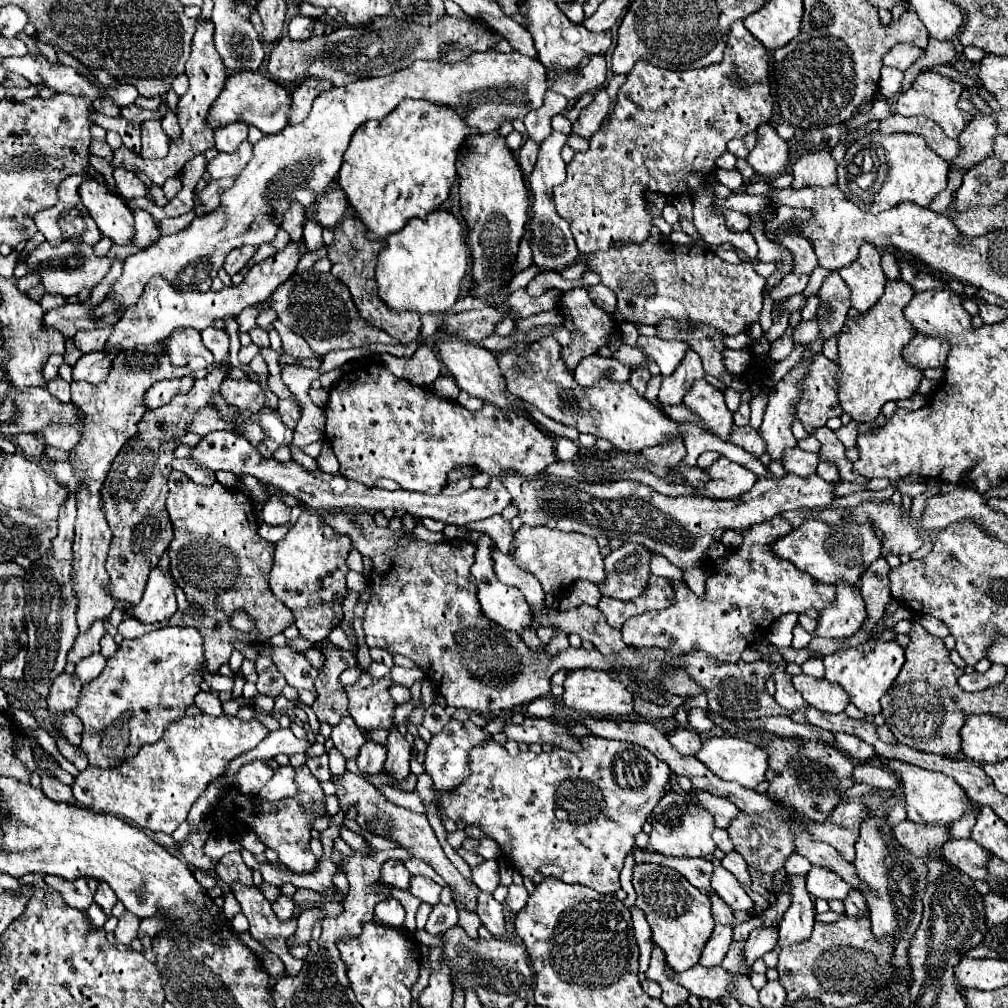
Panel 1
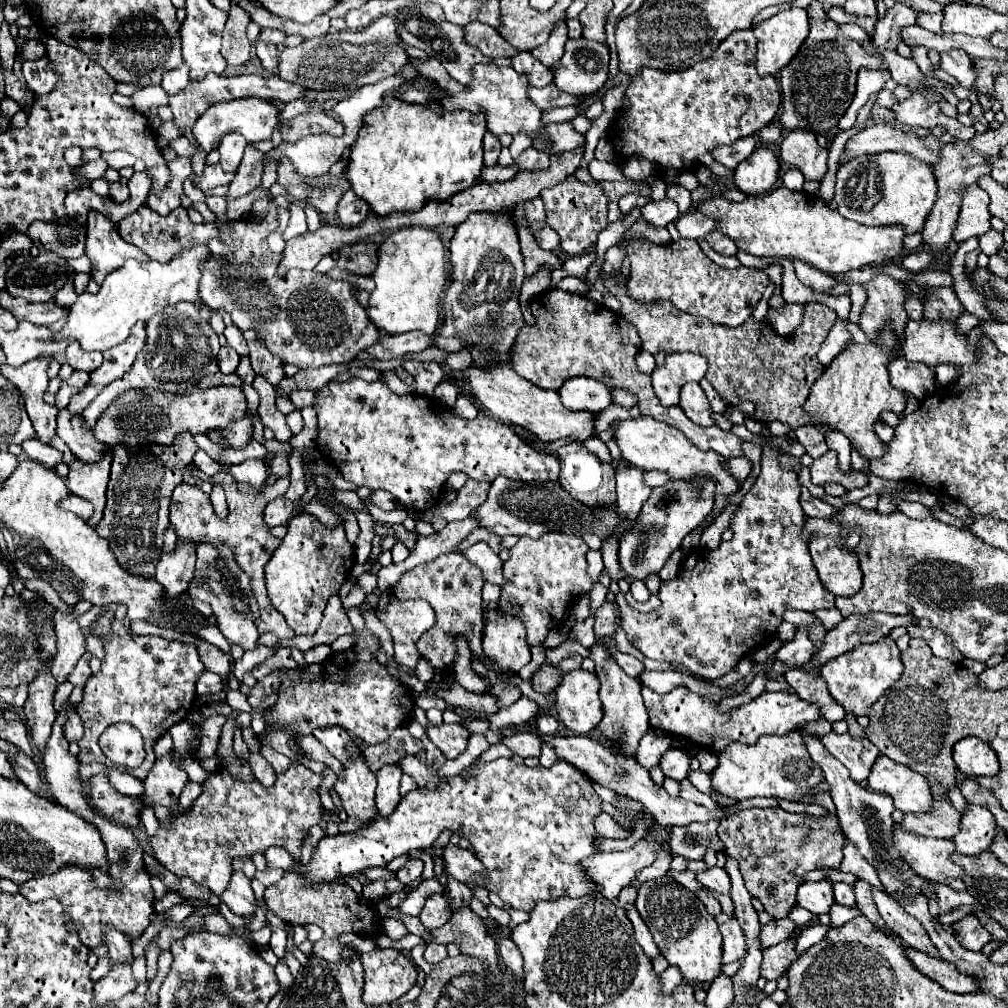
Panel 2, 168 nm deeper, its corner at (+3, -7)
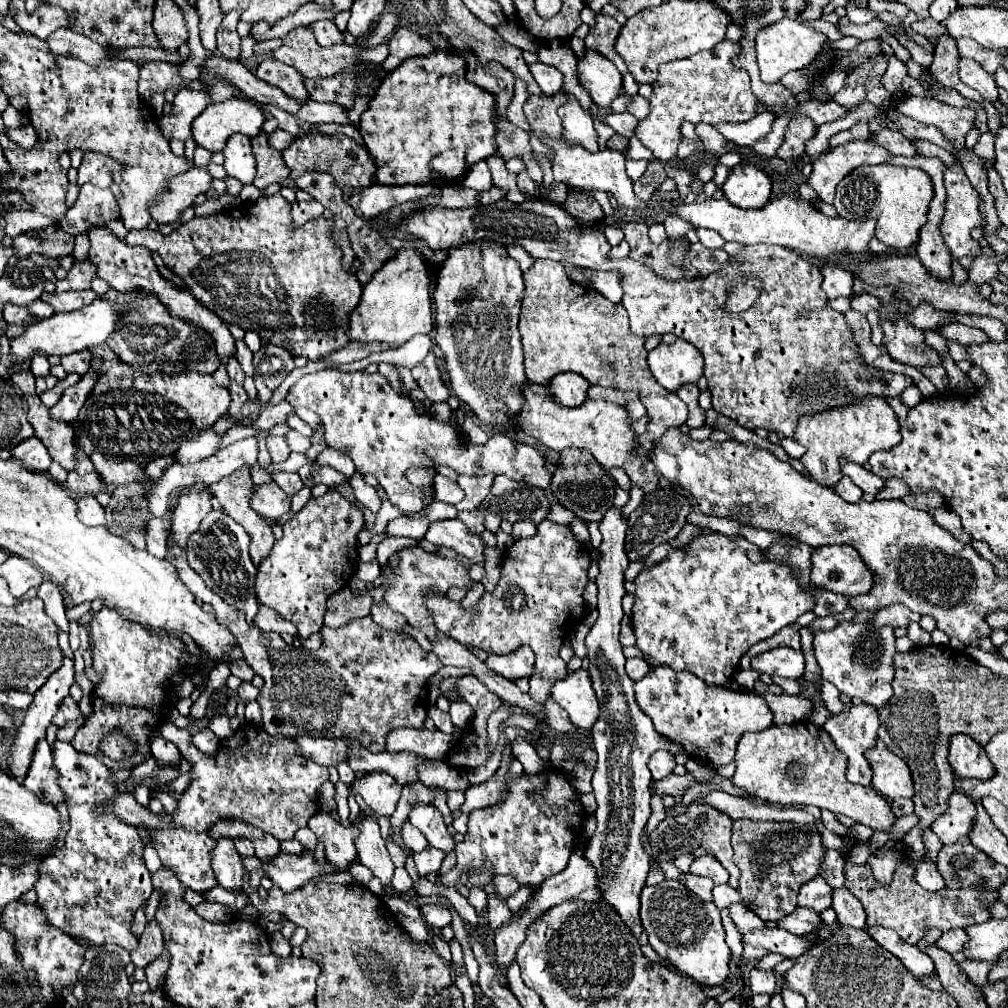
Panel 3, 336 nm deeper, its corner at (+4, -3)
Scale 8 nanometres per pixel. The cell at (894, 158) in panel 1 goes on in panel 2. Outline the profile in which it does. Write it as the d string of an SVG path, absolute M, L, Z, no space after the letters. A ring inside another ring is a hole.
M875 154L871 158L855 158L855 162L847 162L847 164L839 166L839 172L837 172L837 186L835 186L835 204L837 204L837 210L839 210L839 214L843 218L855 220L859 224L867 224L867 226L893 226L893 224L899 224L899 226L905 226L905 234L921 232L923 226L925 226L925 218L927 218L927 214L931 212L931 208L935 204L935 198L937 198L937 186L935 186L935 178L931 178L931 166L925 164L925 162L907 158L907 154Z

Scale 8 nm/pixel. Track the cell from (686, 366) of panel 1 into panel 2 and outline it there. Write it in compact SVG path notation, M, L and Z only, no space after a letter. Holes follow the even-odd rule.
M677 352L665 358L663 366L657 366L651 374L653 390L663 406L679 404L679 390L691 380L701 380L707 372L707 360L699 354Z

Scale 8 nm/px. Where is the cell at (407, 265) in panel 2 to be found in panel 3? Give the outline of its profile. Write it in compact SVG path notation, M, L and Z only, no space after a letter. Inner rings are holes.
M410 242L410 246L400 248L396 256L390 258L390 262L386 262L378 272L374 272L372 280L364 286L362 300L350 314L348 338L360 342L382 340L400 346L416 334L430 334L434 328L430 286L430 262Z

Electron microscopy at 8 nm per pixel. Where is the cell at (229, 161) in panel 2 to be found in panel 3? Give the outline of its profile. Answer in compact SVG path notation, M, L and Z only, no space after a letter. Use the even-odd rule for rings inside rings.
M232 134L226 142L224 154L224 170L228 176L234 176L242 184L252 184L252 178L256 174L256 162L250 148L250 138L242 134Z

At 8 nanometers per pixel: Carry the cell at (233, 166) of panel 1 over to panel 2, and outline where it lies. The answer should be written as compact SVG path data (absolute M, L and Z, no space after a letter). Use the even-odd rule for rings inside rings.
M219 164L205 166L205 170L203 170L203 174L201 174L199 182L197 182L197 188L203 190L203 192L205 192L205 190L213 190L213 188L217 188L217 186L221 186L221 184L229 184L231 178L233 178L233 174L225 172Z

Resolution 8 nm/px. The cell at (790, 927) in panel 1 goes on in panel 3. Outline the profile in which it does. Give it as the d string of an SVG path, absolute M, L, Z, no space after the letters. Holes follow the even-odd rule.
M750 970L750 988L756 994L774 994L776 992L776 976L774 970Z

